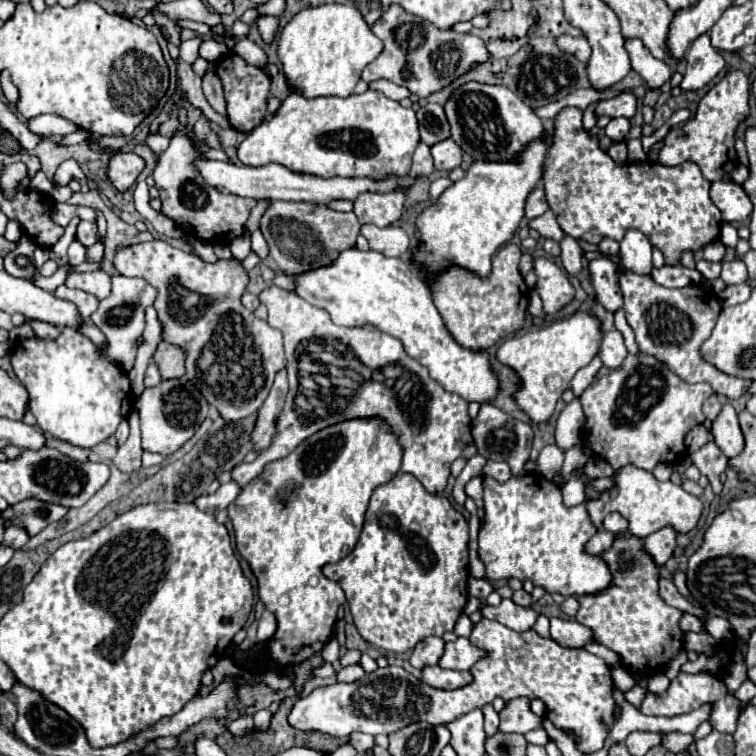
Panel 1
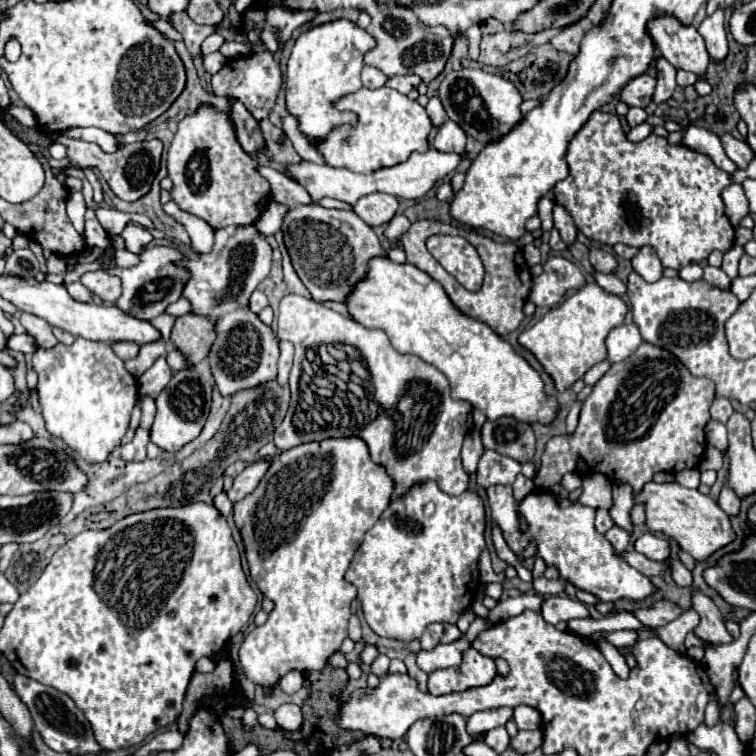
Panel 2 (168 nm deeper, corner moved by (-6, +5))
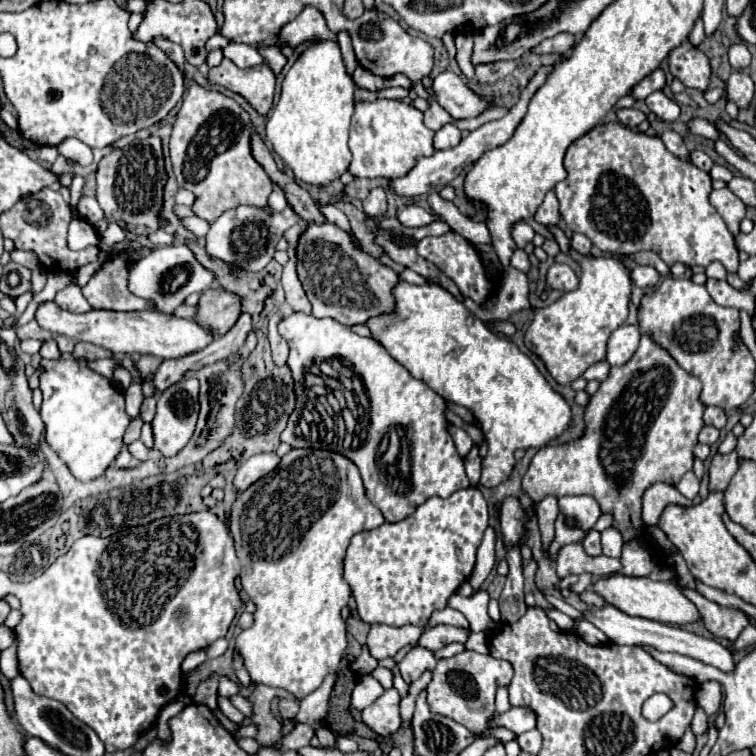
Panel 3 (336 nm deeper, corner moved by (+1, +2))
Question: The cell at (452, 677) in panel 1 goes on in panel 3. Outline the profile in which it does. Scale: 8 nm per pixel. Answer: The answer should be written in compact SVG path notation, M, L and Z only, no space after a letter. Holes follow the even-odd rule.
M464 650L462 654L456 654L452 658L438 660L434 668L434 678L426 688L430 710L434 714L456 720L458 724L466 726L474 736L482 736L490 728L488 720L492 720L496 712L496 690L500 686L508 688L512 674L512 664L508 664L506 660L498 660L490 654L478 654L472 650Z

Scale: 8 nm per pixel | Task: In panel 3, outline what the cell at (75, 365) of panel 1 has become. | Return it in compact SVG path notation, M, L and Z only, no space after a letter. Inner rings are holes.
M78 342L72 354L62 354L60 360L42 360L44 372L40 376L40 390L44 394L40 414L46 424L46 442L66 462L70 472L84 482L102 476L106 468L114 462L114 458L120 454L124 446L122 438L130 424L130 418L124 410L124 394L108 378L100 376L98 372L86 366L90 360L98 360L98 358L112 358L112 352L88 342Z

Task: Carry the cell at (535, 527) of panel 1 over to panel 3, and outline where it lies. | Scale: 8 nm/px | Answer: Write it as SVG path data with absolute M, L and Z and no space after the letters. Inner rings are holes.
M608 576L594 582L594 590L604 596L604 600L630 616L640 616L664 624L684 626L700 620L698 608L684 596L684 592L674 582L656 582L652 578L628 578L628 576Z

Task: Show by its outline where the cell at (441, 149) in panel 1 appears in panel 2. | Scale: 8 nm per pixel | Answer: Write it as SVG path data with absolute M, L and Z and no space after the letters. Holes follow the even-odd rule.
M447 119L441 125L433 147L441 153L459 153L459 155L463 155L465 153L465 133L463 133L463 129L455 121Z

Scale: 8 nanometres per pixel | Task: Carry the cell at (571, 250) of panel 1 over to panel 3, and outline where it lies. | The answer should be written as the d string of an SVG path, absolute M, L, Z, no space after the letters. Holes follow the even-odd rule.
M550 190L542 202L542 206L538 208L536 212L536 222L540 224L556 224L558 218L560 218L560 210L558 210L558 200L556 200L556 194Z

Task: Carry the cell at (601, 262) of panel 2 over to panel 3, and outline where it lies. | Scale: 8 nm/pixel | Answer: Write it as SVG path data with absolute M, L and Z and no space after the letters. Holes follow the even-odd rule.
M574 232L574 234L572 234L572 238L570 238L570 244L572 244L572 248L574 248L574 250L578 250L580 254L584 254L584 256L588 256L588 254L590 254L592 242L590 242L584 234Z

